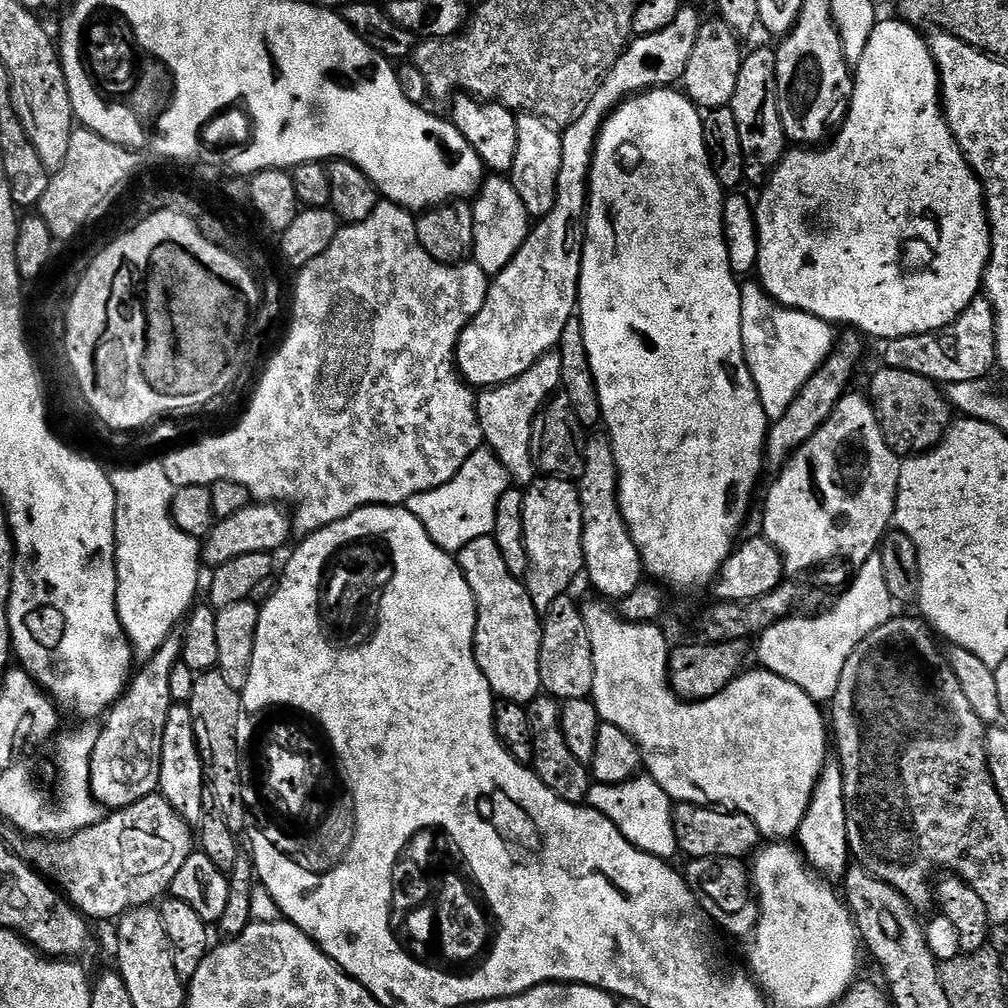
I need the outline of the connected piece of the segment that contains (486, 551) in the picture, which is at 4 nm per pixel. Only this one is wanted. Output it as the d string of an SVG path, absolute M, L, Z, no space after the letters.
M495 535L474 538L458 554L458 563L476 599L476 661L499 699L527 705L541 695L541 613L536 611L525 581L510 574Z

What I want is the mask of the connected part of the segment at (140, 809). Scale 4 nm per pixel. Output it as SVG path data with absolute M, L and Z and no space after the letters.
M153 794L125 808L115 809L105 820L89 823L61 840L64 840L61 844L35 844L16 828L6 829L2 836L2 842L13 854L55 882L68 903L79 909L89 921L115 921L131 908L155 905L171 889L178 870L182 870L186 858L190 858L194 851L194 828L177 814L164 796Z

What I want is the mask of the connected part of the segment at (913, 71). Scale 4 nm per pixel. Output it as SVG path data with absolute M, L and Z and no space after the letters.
M899 18L881 19L877 22L874 34L870 34L866 54L862 54L862 62L854 68L852 105L848 107L848 114L844 118L842 127L827 145L829 148L821 154L820 160L791 160L791 158L781 160L778 167L772 169L763 185L764 193L761 194L760 201L755 201L754 204L756 233L760 243L755 275L758 277L760 287L783 307L809 312L833 326L848 324L844 326L865 337L877 336L880 342L910 334L937 332L939 328L953 324L964 313L966 306L970 306L970 302L981 295L984 283L983 271L968 271L971 270L976 255L979 252L987 253L990 248L990 225L984 186L972 171L972 167L968 165L967 158L960 151L960 143L950 130L947 115L942 107L940 70L936 66L936 59L932 56L929 41L927 39L924 41L916 32L919 31L913 25L905 24Z

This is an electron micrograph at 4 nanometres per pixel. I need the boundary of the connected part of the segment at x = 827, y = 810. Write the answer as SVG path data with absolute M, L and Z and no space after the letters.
M829 759L824 765L822 774L816 783L816 789L810 800L810 806L806 810L806 818L802 818L802 826L796 831L795 839L798 847L813 872L825 877L843 877L850 867L850 853L848 850L848 835L846 834L846 794L844 793L844 772L840 768L839 759Z

